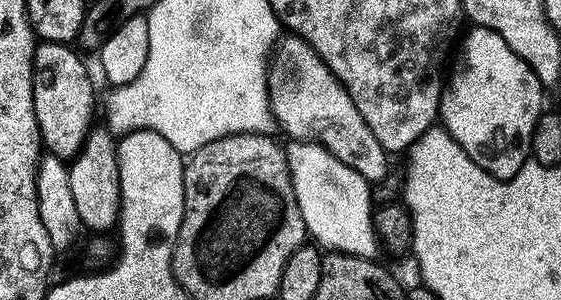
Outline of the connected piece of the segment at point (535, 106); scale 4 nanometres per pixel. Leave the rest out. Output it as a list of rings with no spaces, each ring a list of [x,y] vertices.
[[[478,26],[470,30],[472,32],[468,36],[466,33],[461,40],[463,53],[459,56],[459,69],[449,76],[443,90],[441,124],[465,150],[465,154],[477,162],[477,166],[481,166],[496,180],[512,180],[531,156],[533,126],[537,126],[537,118],[545,108],[545,89],[530,66],[513,54],[513,50],[509,50],[509,42],[505,42],[501,34]]]

